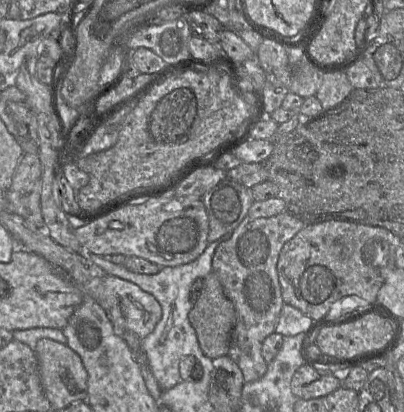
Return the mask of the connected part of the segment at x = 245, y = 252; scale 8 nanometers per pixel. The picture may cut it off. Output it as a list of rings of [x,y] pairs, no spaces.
[[[284,211],[276,216],[267,217],[267,218],[250,219],[247,216],[246,219],[230,234],[229,238],[227,240],[222,241],[218,245],[218,247],[216,248],[214,252],[214,255],[212,258],[212,271],[217,275],[218,279],[220,280],[223,286],[226,296],[232,302],[234,309],[235,309],[235,324],[231,333],[228,356],[241,369],[245,382],[253,382],[253,381],[259,380],[267,372],[268,363],[265,361],[261,352],[262,343],[267,336],[275,332],[282,307],[285,304],[282,298],[282,292],[281,292],[281,287],[280,287],[278,273],[277,273],[278,257],[285,243],[291,240],[306,225],[309,225],[309,223],[292,217],[291,215],[288,214],[287,211]]]

